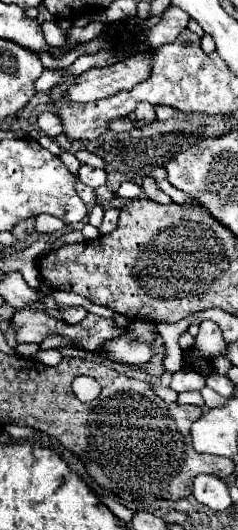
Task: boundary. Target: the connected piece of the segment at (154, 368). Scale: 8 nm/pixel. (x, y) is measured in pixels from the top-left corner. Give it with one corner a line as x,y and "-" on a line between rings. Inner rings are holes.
158,338
158,350
156,350
152,362
148,362
146,366
140,366
140,368
146,370
146,372
152,374
152,376
160,376
160,374
164,374
164,364
162,364
164,354
166,354
166,350
164,350
164,342
162,342
162,338

